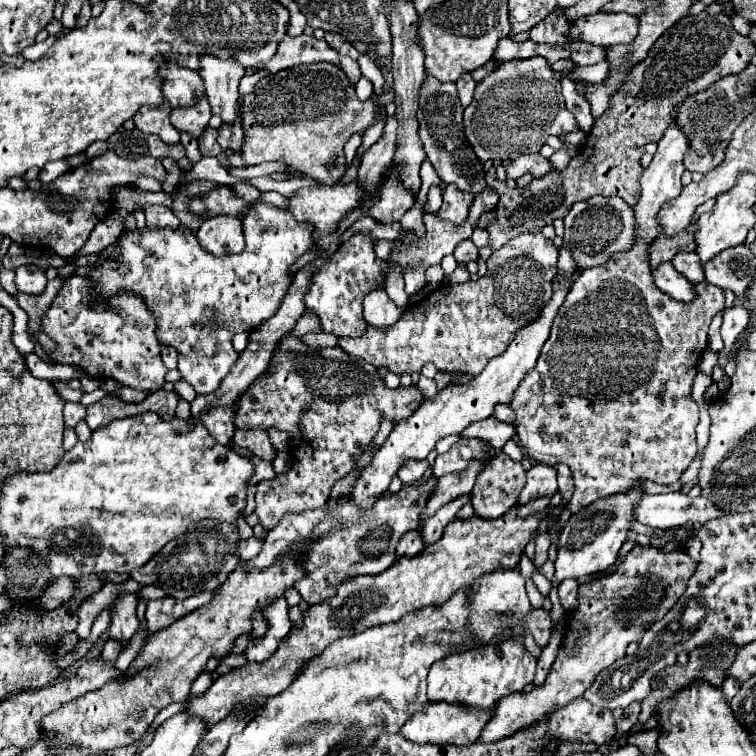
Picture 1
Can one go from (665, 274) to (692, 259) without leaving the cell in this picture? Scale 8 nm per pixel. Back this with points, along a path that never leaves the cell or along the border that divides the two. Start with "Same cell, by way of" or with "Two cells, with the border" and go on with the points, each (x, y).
Two cells, with the border (670, 262), (680, 273), (682, 273), (684, 277), (686, 277), (688, 281), (697, 284)

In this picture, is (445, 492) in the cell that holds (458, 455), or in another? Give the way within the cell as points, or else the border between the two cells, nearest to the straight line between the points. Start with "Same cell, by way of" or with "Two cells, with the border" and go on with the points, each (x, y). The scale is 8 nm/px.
Two cells, with the border (439, 478), (450, 473), (463, 473), (463, 470), (466, 470), (467, 466), (470, 466), (471, 462), (474, 462), (476, 459), (482, 460)

